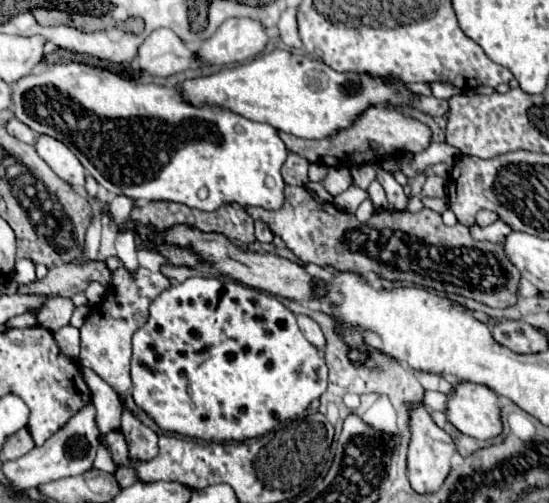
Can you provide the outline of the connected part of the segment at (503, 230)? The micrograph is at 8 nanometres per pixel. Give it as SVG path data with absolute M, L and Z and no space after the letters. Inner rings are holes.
M496 221L484 229L480 229L478 225L470 227L470 233L474 239L486 239L486 241L492 241L492 243L504 243L504 237L508 237L508 233L512 233L512 227L510 225L504 225L504 221Z

